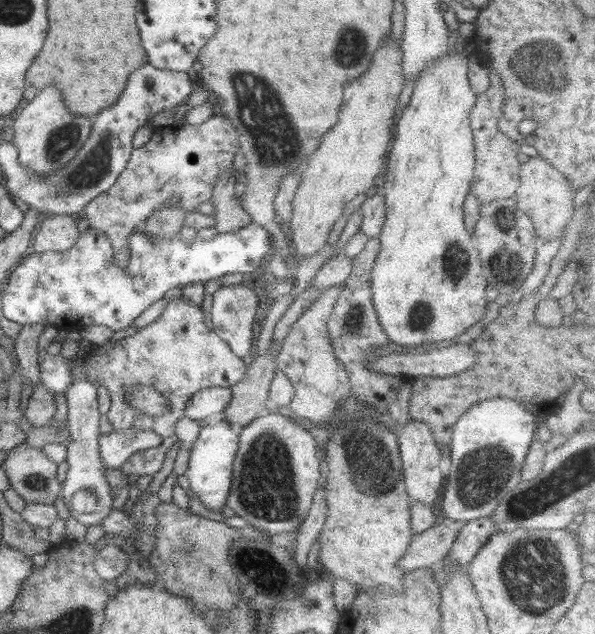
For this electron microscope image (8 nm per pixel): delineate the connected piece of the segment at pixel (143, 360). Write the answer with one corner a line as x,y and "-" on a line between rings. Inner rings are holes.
183,296
172,298
167,303
162,315
147,325
142,326
135,335
120,339
106,351
100,351
98,345
90,350
90,354
77,359
86,371
86,381
96,387
98,383
104,385
110,393
112,406
108,411
109,423
114,431
125,429
139,429
154,431
160,436
161,444
133,453
120,471
126,477
152,475
159,472
166,459
170,447
179,441
175,432
175,423
184,417
187,401
201,389
209,387
232,387
246,376
247,367
240,357
236,357
228,345
211,329
207,313
202,306
194,306
-
142,383
153,387
170,401
171,412
162,416
144,415
134,411
124,401
131,385

